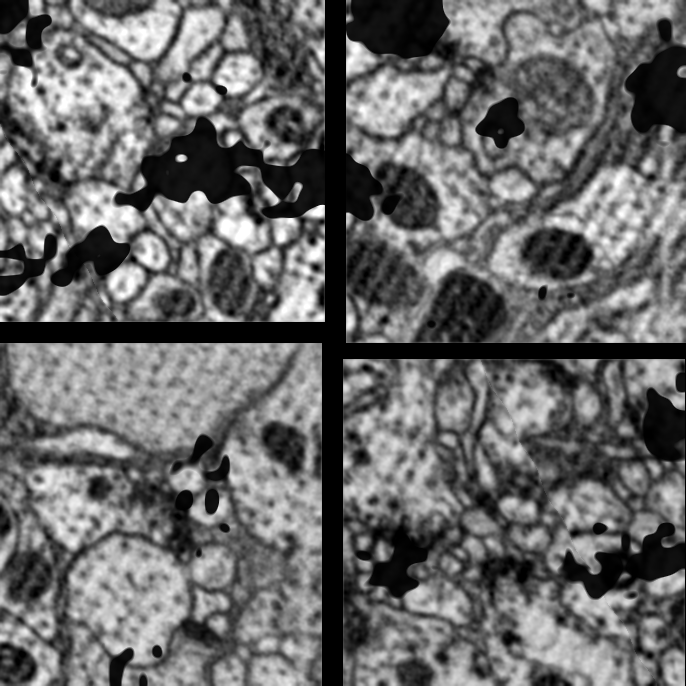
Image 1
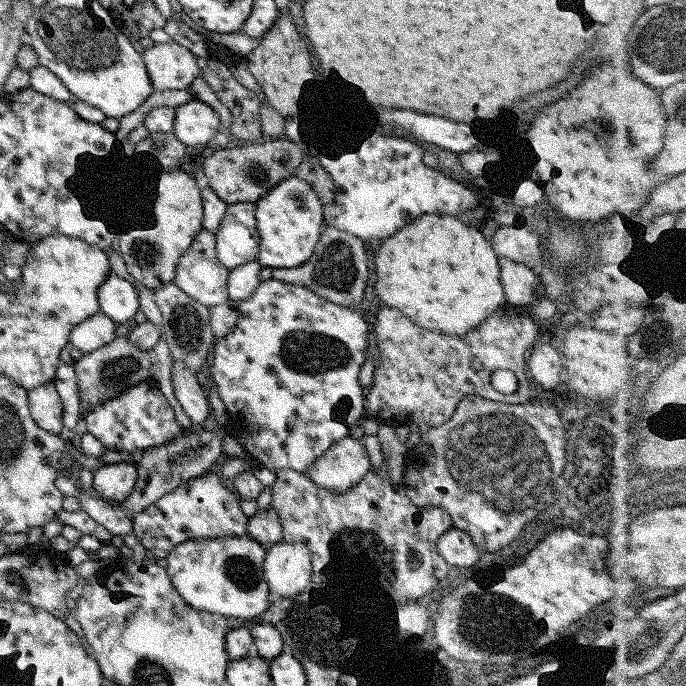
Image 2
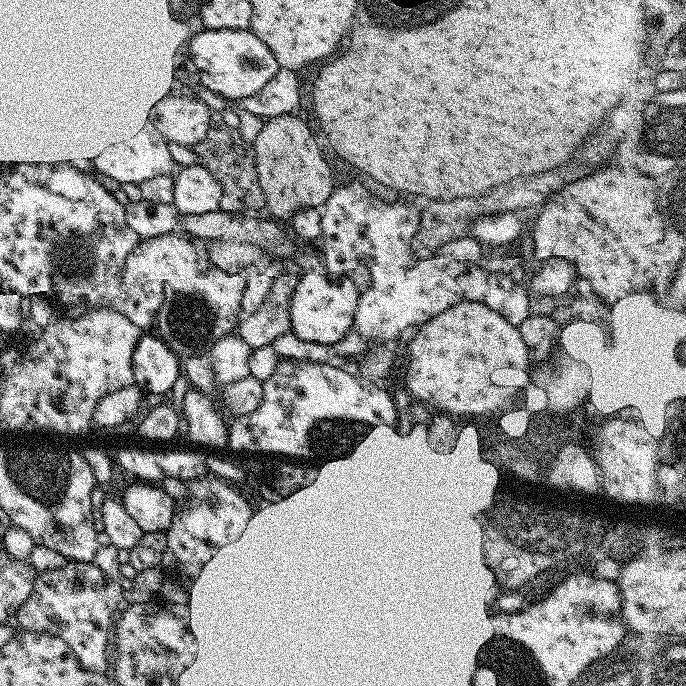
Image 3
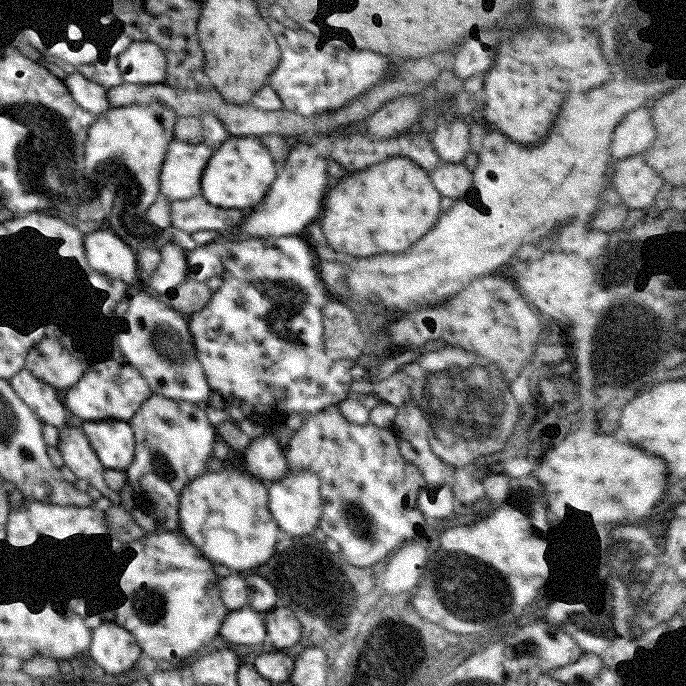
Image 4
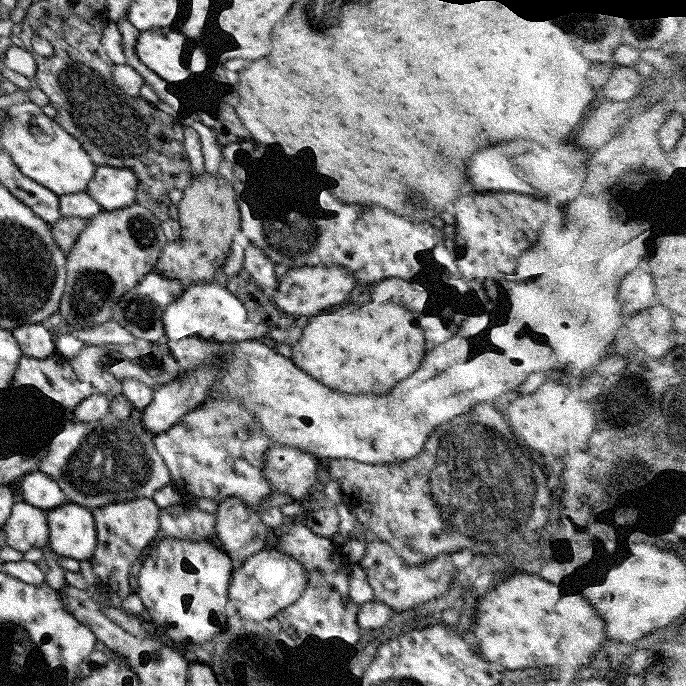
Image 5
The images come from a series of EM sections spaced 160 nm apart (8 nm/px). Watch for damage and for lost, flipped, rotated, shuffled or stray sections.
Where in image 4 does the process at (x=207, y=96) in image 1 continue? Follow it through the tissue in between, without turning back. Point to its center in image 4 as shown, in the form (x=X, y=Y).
(x=93, y=98)

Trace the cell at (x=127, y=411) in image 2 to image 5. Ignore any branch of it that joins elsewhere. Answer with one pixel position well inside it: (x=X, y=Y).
(x=38, y=490)

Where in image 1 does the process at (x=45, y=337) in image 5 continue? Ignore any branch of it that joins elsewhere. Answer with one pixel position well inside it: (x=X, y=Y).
(x=148, y=249)

